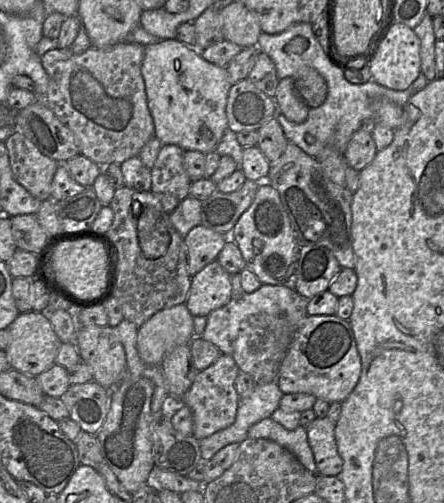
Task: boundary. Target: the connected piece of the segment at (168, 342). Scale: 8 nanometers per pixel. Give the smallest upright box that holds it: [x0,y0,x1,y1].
[137,303,195,365]

